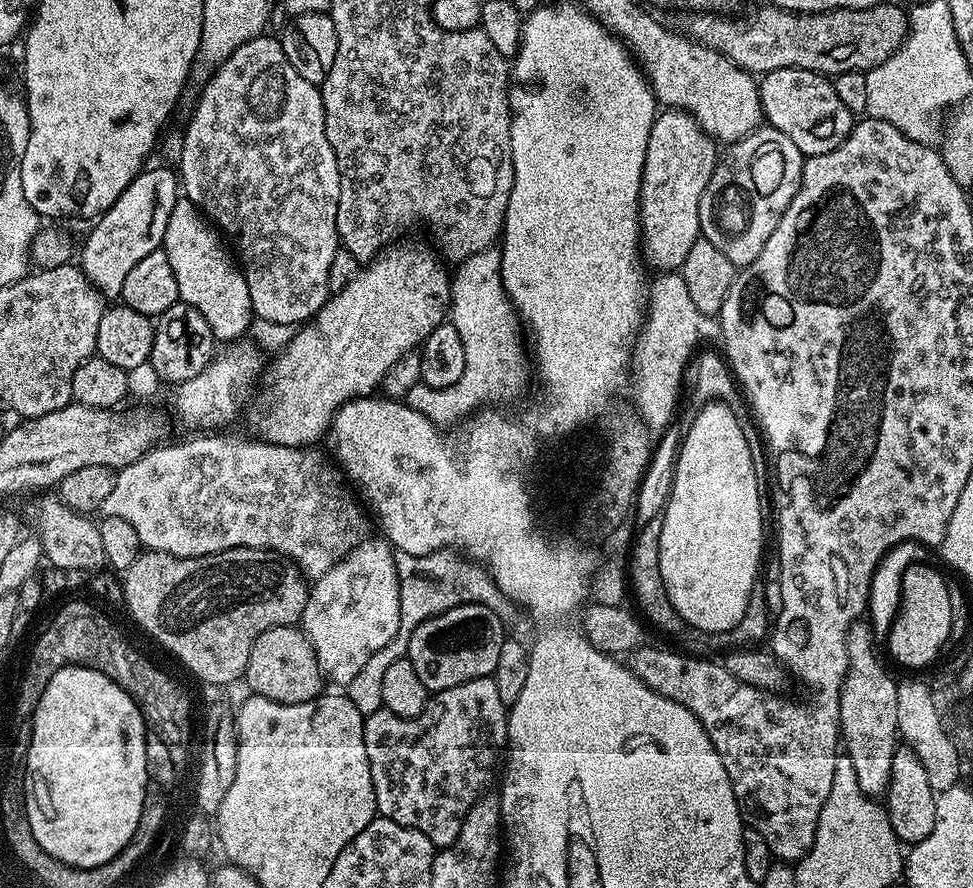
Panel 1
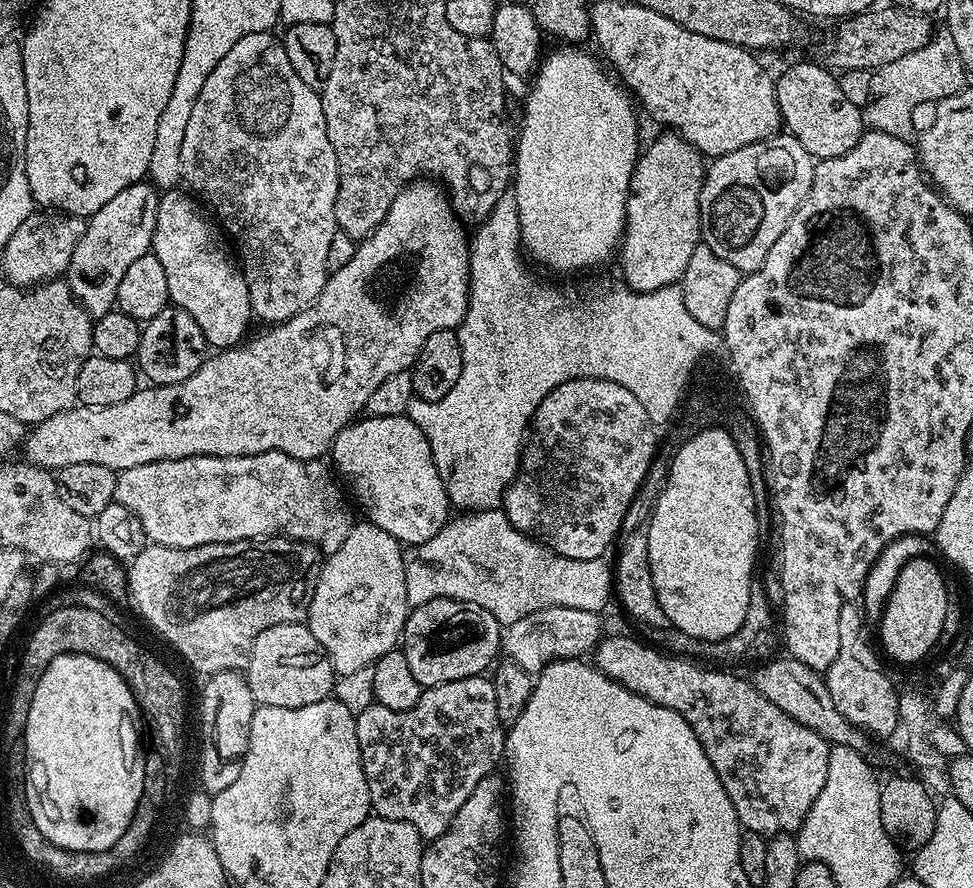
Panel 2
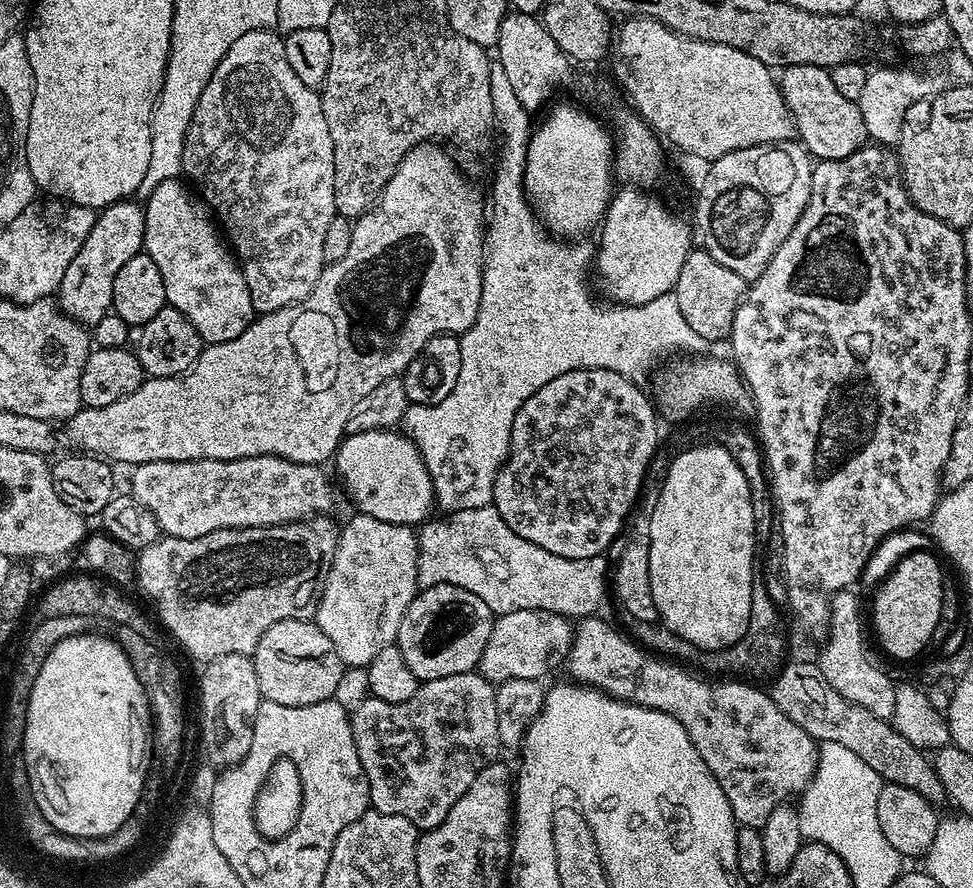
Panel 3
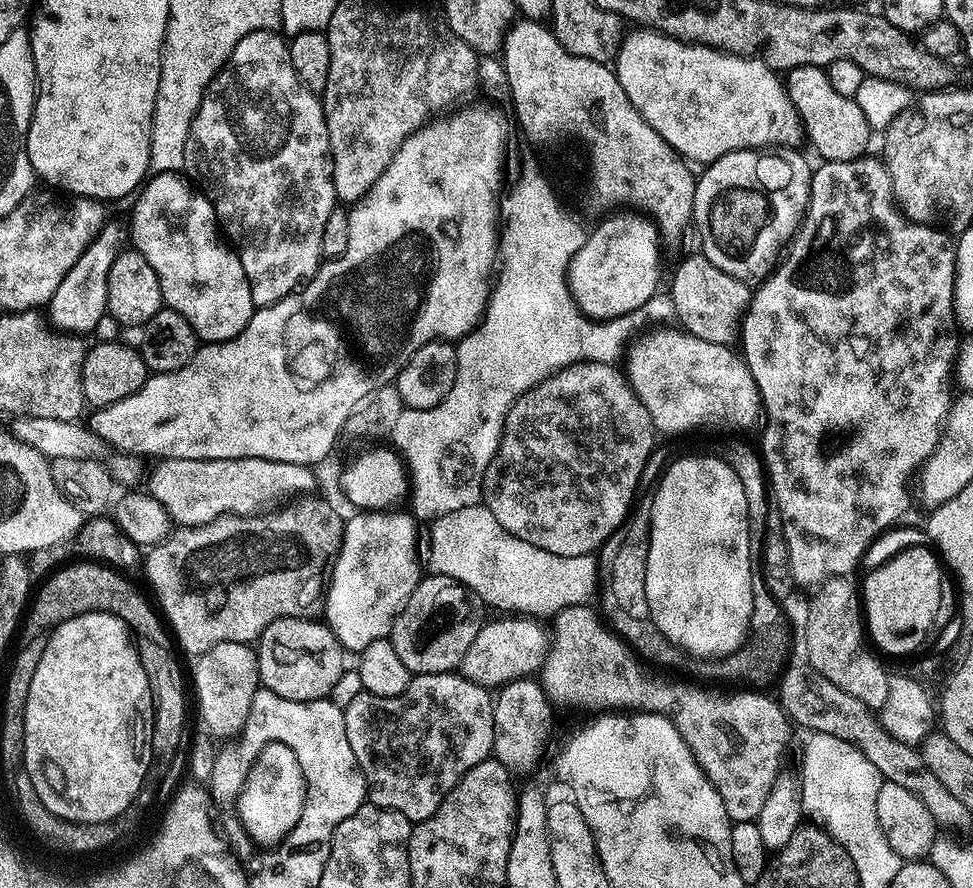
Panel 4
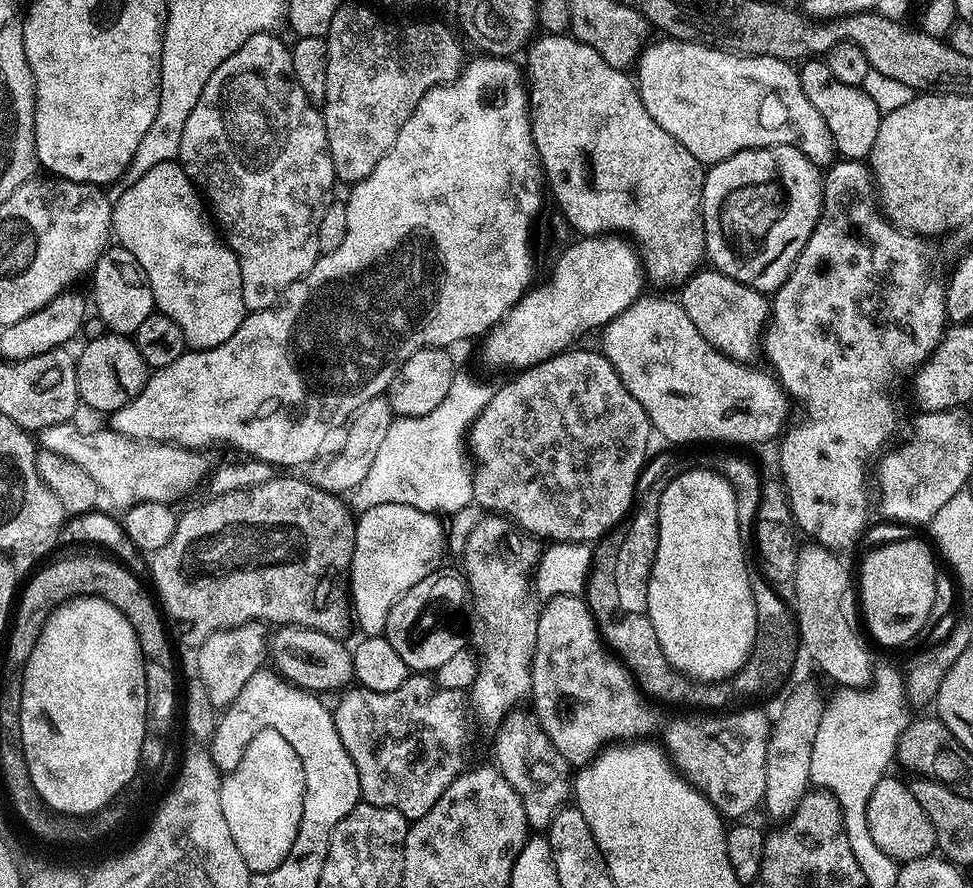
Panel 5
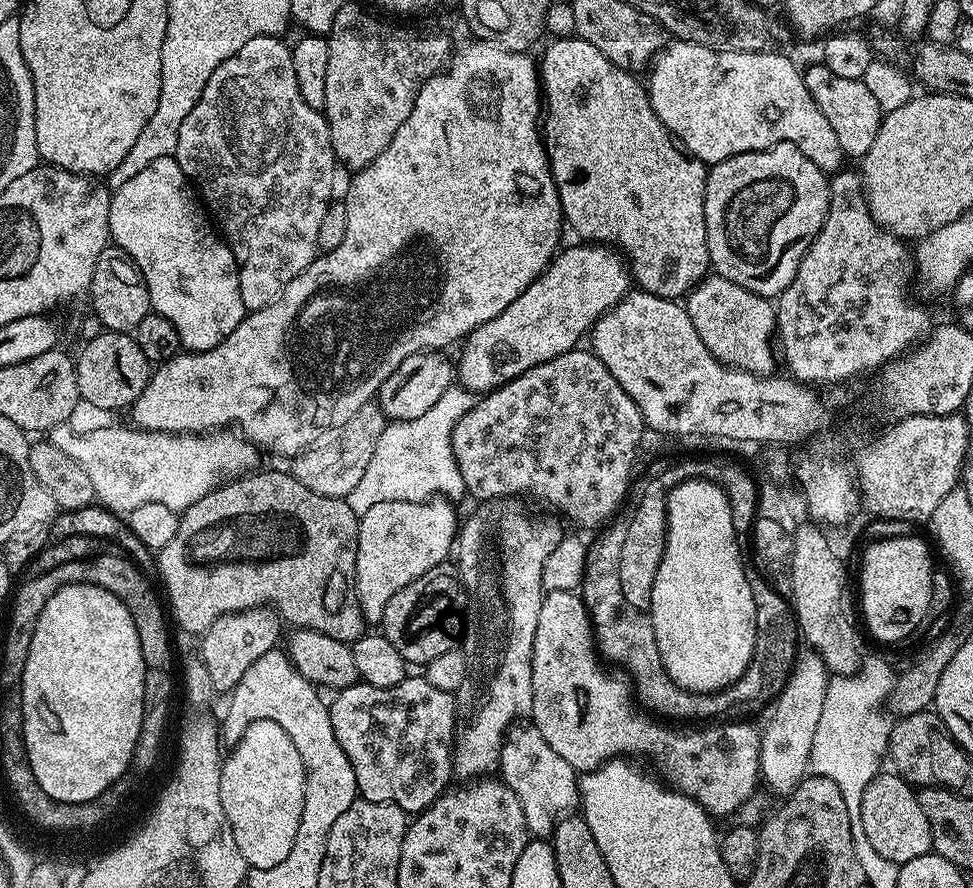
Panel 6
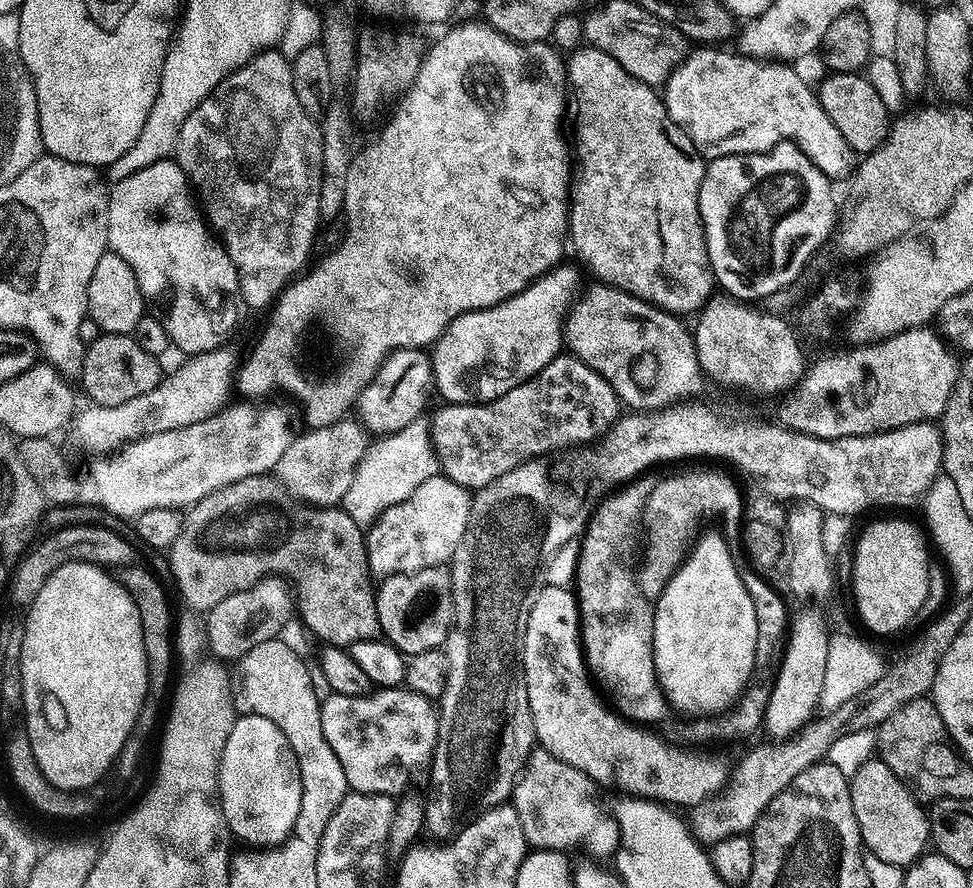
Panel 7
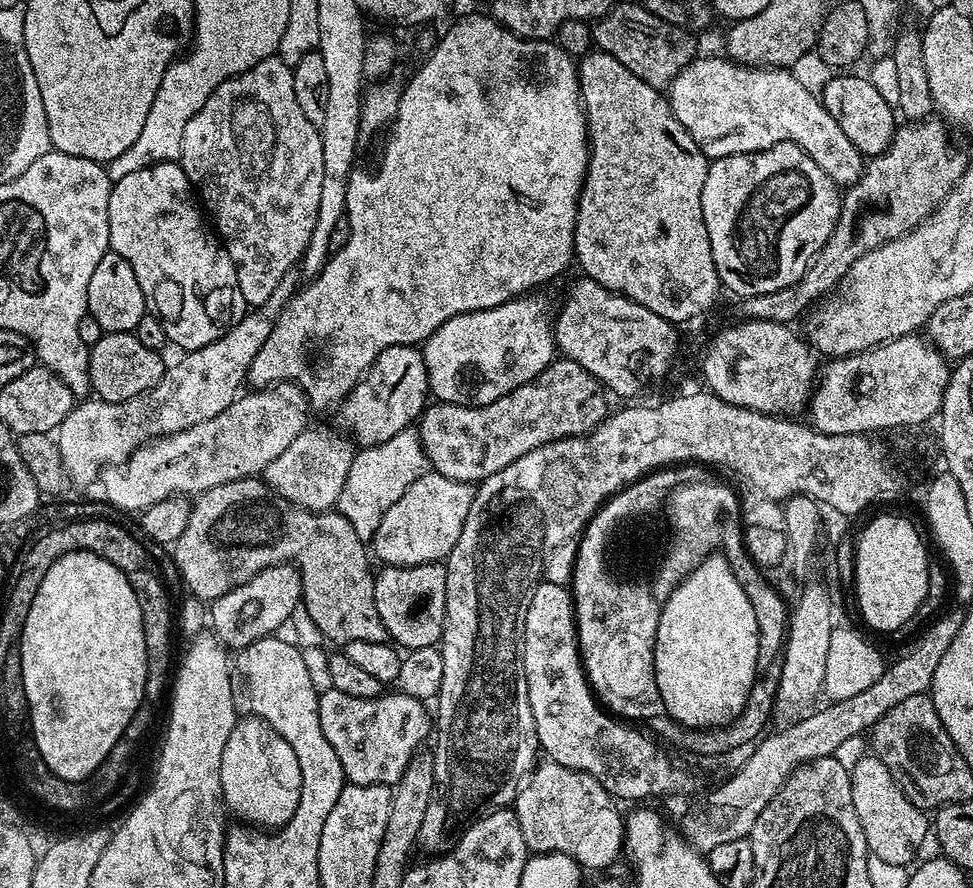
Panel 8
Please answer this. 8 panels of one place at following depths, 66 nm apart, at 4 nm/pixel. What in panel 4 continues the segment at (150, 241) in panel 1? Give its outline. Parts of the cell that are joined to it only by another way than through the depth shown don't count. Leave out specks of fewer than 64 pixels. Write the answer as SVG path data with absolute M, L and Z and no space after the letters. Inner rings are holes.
M112 222L105 223L99 234L90 242L88 249L82 254L82 258L78 258L78 262L70 266L66 278L62 278L58 290L46 305L46 316L53 329L69 334L95 333L98 318L102 318L108 311L106 282L110 266L120 251L122 251L122 244L120 244L119 230L112 225Z

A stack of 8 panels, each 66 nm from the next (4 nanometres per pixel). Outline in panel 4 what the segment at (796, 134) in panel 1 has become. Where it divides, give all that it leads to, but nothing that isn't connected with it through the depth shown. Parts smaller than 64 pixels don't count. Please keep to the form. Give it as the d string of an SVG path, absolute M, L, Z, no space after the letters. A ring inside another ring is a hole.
M814 66L789 68L786 72L786 87L799 110L805 131L810 132L817 154L824 156L820 158L825 161L859 160L869 151L868 143L874 136L874 130L868 125L862 106L858 106L853 97L838 94L838 90L830 86L830 78L825 69Z

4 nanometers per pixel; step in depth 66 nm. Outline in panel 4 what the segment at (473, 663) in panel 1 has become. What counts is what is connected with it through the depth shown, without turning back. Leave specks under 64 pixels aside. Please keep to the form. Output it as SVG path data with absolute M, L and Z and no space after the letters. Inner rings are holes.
M428 574L410 594L403 610L392 623L390 637L398 658L413 674L438 674L459 669L470 642L479 634L486 617L479 596L454 578Z

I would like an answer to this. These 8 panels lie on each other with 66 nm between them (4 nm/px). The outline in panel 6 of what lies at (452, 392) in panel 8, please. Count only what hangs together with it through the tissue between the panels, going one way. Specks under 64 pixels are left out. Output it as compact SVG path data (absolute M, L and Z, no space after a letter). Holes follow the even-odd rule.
M576 242L573 248L566 248L557 251L552 263L502 314L468 333L460 361L454 364L459 387L487 394L518 379L526 370L573 351L592 325L628 295L630 269L617 249L591 242Z

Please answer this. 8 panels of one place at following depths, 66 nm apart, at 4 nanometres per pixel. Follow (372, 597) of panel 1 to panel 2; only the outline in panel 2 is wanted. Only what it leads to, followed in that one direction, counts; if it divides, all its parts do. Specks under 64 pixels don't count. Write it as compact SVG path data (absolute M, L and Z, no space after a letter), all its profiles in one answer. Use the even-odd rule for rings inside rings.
M353 523L350 534L346 534L346 542L342 542L338 551L331 553L323 561L316 590L312 593L312 601L308 607L308 628L324 648L337 677L367 668L375 664L378 658L382 658L382 654L393 651L401 643L404 623L407 622L410 611L406 598L405 549L399 540L386 534L386 530L382 530L377 524L363 523Z

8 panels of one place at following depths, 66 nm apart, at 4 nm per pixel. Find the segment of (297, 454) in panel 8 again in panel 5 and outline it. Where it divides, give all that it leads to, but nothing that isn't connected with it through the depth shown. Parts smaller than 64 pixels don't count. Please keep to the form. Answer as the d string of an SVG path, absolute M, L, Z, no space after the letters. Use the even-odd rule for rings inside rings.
M387 395L375 396L370 398L370 402L362 402L362 406L358 406L350 423L343 429L344 441L341 442L340 449L330 453L328 457L325 455L317 459L311 465L310 471L313 472L311 475L314 477L314 483L327 492L351 493L360 485L362 478L370 474L370 466L378 455L378 449L382 447L382 441L385 440L393 419L392 404L388 401Z

